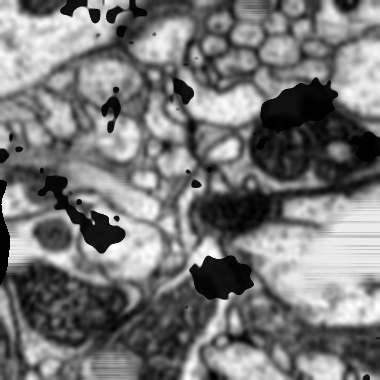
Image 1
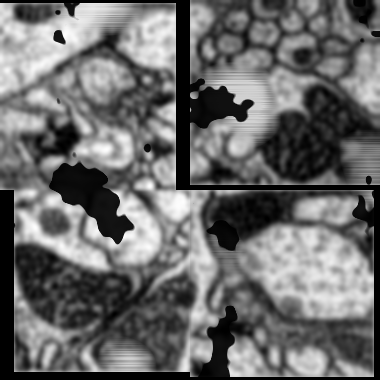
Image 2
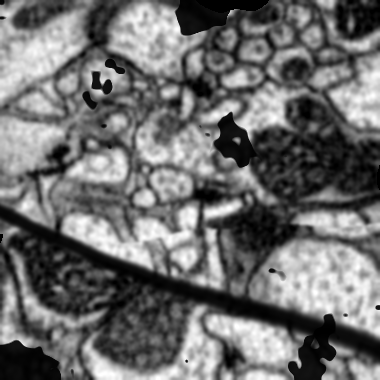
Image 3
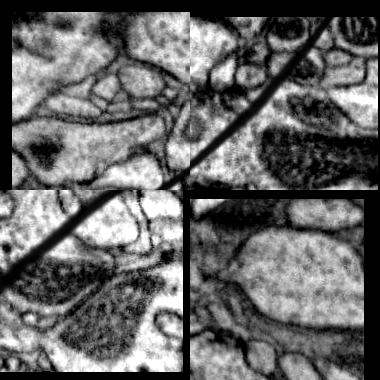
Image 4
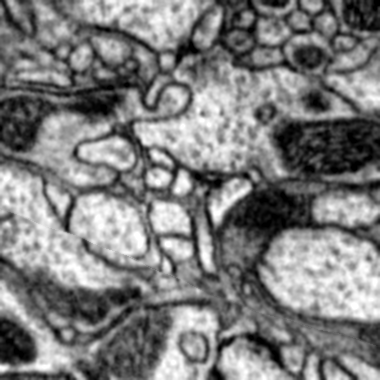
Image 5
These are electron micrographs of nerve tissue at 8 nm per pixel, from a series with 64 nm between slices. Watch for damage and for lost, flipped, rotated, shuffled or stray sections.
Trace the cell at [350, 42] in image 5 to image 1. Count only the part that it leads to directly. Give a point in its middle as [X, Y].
[314, 49]

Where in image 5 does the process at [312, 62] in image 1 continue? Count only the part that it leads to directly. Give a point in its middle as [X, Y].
[345, 62]

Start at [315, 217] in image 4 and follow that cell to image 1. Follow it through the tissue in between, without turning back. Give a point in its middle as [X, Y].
[330, 210]

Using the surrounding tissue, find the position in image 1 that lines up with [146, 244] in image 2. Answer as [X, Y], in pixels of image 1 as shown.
[145, 256]

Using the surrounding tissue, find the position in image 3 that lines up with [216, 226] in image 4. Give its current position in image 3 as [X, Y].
[245, 242]

